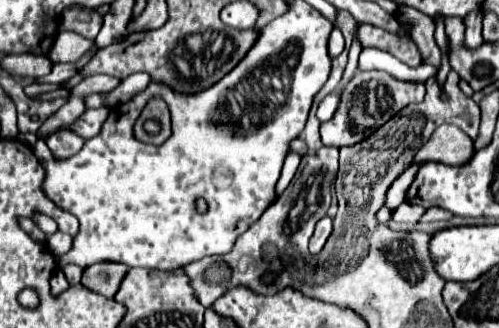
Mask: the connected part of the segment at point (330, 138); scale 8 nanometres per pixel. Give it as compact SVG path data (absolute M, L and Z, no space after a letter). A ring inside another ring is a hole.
M354 80L344 88L342 92L342 102L338 110L334 112L332 120L320 124L320 136L326 146L348 146L354 142L360 142L369 137L369 128L364 132L354 132L352 130L352 120L350 120L350 108L352 108L352 92L354 92Z

